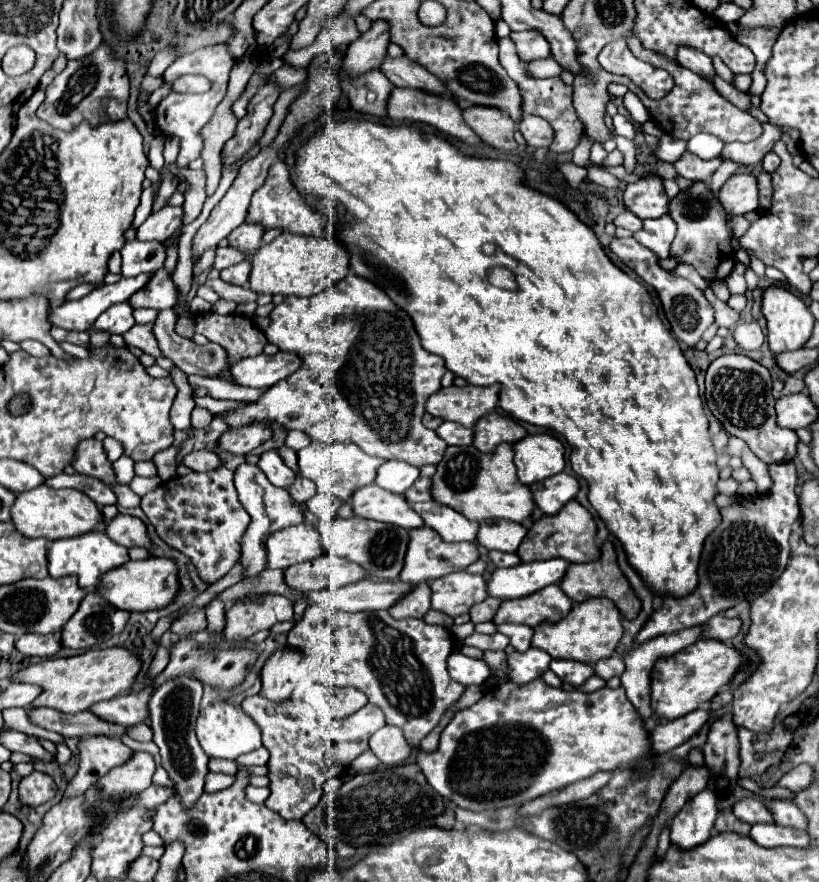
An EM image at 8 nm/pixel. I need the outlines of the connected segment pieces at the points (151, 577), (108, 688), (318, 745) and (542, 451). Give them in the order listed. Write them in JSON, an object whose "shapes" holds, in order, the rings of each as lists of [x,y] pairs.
{"shapes":[[[[145,558],[145,560],[129,560],[121,568],[107,572],[101,576],[101,584],[95,588],[99,594],[115,608],[127,612],[147,612],[165,608],[179,588],[177,582],[177,566],[169,558]]],[[[105,648],[105,650],[87,650],[85,654],[71,658],[49,658],[37,664],[31,664],[11,676],[11,682],[27,682],[41,686],[41,694],[33,700],[31,708],[55,708],[65,714],[79,714],[89,710],[101,700],[127,694],[135,682],[135,676],[141,668],[141,662],[135,654],[125,648]]],[[[251,696],[245,698],[241,708],[245,714],[261,728],[263,746],[269,750],[271,758],[269,766],[269,788],[271,796],[265,800],[265,806],[285,820],[301,820],[307,812],[311,812],[321,796],[323,796],[323,782],[327,778],[327,756],[335,756],[335,766],[347,766],[349,760],[355,760],[359,754],[369,750],[369,738],[385,726],[385,716],[381,708],[367,704],[353,716],[345,720],[307,720],[305,710],[307,704],[299,700],[287,700],[281,704],[273,704],[265,698]]],[[[529,434],[513,444],[513,450],[517,478],[523,484],[545,480],[553,474],[559,474],[565,466],[565,448],[561,440],[553,434]]]]}

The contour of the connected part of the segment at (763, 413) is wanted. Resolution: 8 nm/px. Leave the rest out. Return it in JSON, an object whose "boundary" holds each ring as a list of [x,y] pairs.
{"boundary":[[[723,354],[711,362],[705,376],[705,386],[707,408],[723,424],[727,434],[745,440],[751,452],[755,452],[767,464],[787,462],[795,456],[799,438],[793,430],[777,424],[775,398],[771,396],[773,380],[763,364],[743,354]]]}

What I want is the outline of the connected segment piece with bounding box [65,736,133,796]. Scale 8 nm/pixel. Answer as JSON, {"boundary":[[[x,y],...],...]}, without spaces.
{"boundary":[[[83,738],[79,742],[79,750],[81,766],[77,776],[69,782],[65,796],[85,794],[101,776],[125,764],[133,756],[133,750],[125,746],[119,738]]]}

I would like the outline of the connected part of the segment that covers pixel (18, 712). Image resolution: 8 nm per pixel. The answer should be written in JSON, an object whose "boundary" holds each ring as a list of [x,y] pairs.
{"boundary":[[[7,708],[7,710],[3,712],[3,720],[5,720],[3,730],[23,732],[23,734],[27,734],[27,736],[51,740],[51,742],[55,742],[55,744],[61,742],[61,740],[65,740],[61,734],[57,734],[57,732],[47,732],[47,730],[39,728],[37,724],[33,724],[25,708]]]}

